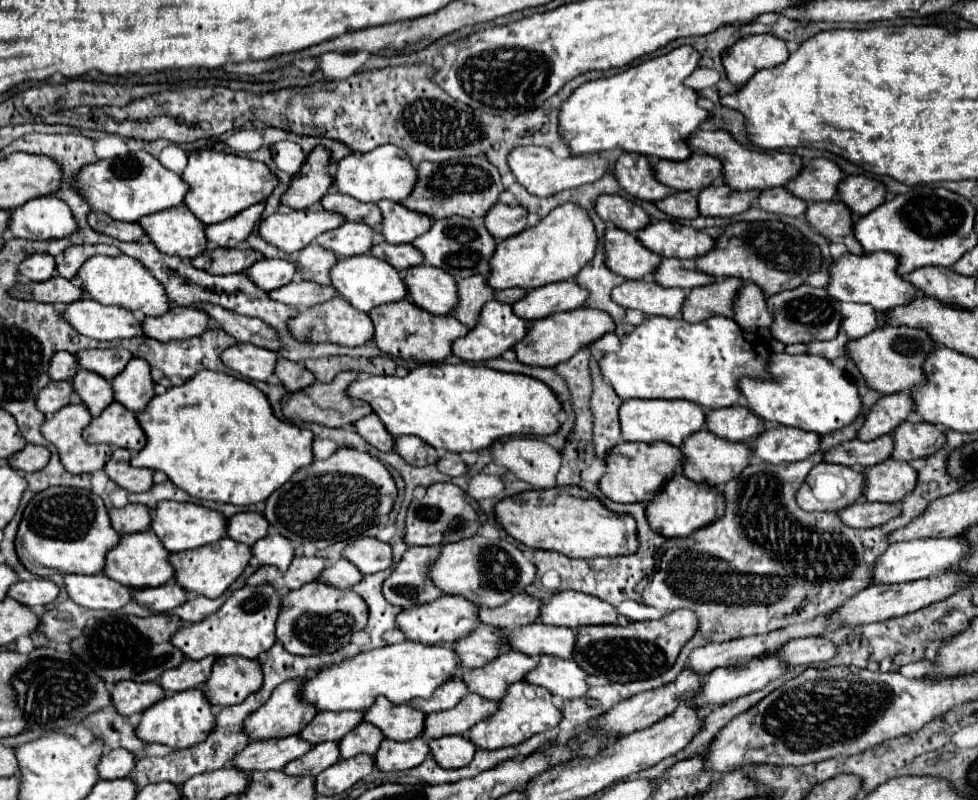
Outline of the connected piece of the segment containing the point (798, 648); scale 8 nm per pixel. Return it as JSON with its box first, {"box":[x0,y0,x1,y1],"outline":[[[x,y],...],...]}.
{"box":[780,636,838,666],"outline":[[[810,636],[810,638],[796,638],[790,640],[780,652],[780,658],[786,658],[790,666],[800,664],[812,664],[812,662],[824,662],[838,654],[838,646],[824,638],[824,636]]]}

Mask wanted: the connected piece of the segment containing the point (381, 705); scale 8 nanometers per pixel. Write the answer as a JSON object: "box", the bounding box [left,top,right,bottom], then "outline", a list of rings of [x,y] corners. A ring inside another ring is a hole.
{"box":[364,696,426,742],"outline":[[[382,696],[364,712],[364,720],[378,726],[386,738],[404,742],[424,734],[426,714],[410,704],[392,704],[386,696]]]}

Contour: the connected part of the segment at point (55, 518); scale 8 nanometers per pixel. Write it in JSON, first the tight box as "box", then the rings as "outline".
{"box":[16,486,120,578],"outline":[[[56,486],[36,494],[24,510],[16,550],[22,564],[42,578],[58,574],[94,574],[106,566],[106,554],[118,546],[120,534],[112,528],[104,500],[92,490]]]}

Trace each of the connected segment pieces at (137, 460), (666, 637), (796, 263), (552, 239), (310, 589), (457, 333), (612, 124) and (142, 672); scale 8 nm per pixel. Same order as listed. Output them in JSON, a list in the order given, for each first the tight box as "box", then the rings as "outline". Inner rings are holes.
[{"box":[132,370,314,506],"outline":[[[202,370],[182,386],[170,388],[162,396],[154,396],[146,410],[138,412],[138,422],[146,432],[146,446],[136,452],[132,466],[162,470],[168,478],[198,500],[230,502],[236,506],[250,506],[268,500],[268,496],[288,482],[294,472],[314,462],[312,440],[314,434],[308,428],[298,428],[292,422],[282,422],[274,416],[274,410],[262,390],[246,380],[238,380],[230,374]]]},{"box":[572,610,698,682],"outline":[[[674,610],[660,620],[628,622],[626,626],[582,626],[572,660],[590,676],[602,676],[610,682],[634,682],[656,678],[674,666],[682,646],[698,632],[698,616],[692,610]]]},{"box":[696,220,820,296],"outline":[[[780,220],[730,224],[718,238],[718,246],[696,260],[696,268],[706,274],[712,274],[716,278],[736,276],[744,282],[752,280],[770,296],[802,286],[808,278],[808,272],[816,272],[820,270],[820,266],[820,248],[810,242],[798,228],[788,226]]]},{"box":[488,202,598,290],"outline":[[[566,202],[554,208],[548,216],[540,220],[534,228],[526,228],[524,232],[506,238],[498,244],[494,252],[494,270],[488,276],[488,284],[496,290],[504,288],[540,288],[552,282],[562,282],[574,278],[586,262],[590,262],[598,248],[598,234],[590,214],[572,202]]]},{"box":[276,582,368,656],"outline":[[[308,582],[284,596],[282,610],[276,622],[276,636],[290,654],[318,656],[332,654],[346,646],[354,632],[368,622],[368,606],[354,590],[340,590],[324,582]]]},{"box":[368,300,470,364],"outline":[[[410,300],[376,306],[368,316],[374,322],[374,340],[384,354],[390,354],[394,358],[400,356],[404,360],[414,360],[420,364],[442,362],[452,354],[452,342],[470,332],[470,328],[458,322],[454,316],[434,316],[418,308]]]},{"box":[560,46,710,160],"outline":[[[680,46],[620,74],[590,80],[576,88],[560,108],[560,126],[574,134],[568,142],[570,152],[598,154],[618,148],[664,160],[690,158],[692,148],[688,138],[710,116],[708,110],[698,106],[700,94],[684,84],[698,68],[700,58],[692,46]]]},{"box":[72,614,184,684],"outline":[[[110,614],[94,628],[86,628],[78,638],[74,638],[72,650],[80,658],[84,658],[90,668],[108,684],[116,684],[122,680],[154,682],[164,670],[170,670],[184,660],[182,650],[178,650],[170,642],[180,624],[182,620],[174,614],[152,614],[146,618],[130,614]]]}]

